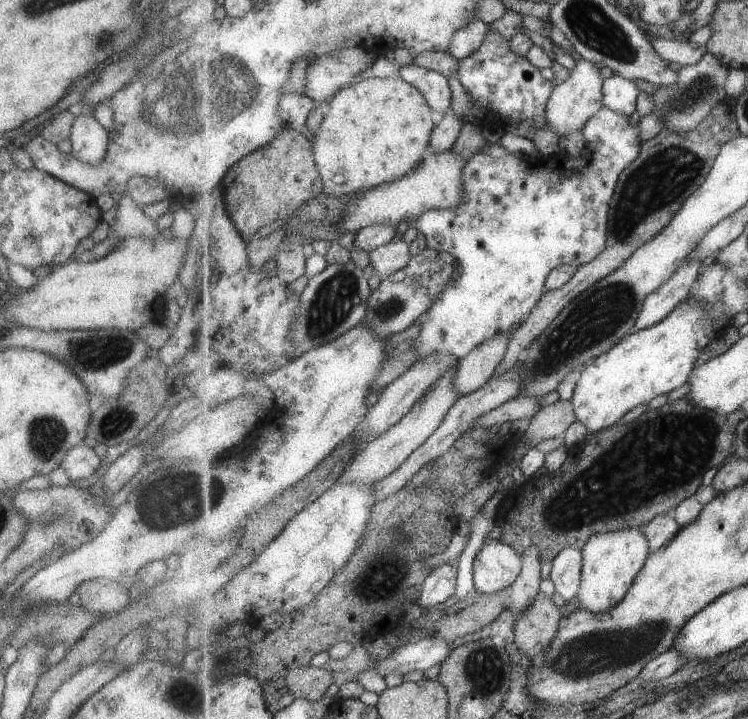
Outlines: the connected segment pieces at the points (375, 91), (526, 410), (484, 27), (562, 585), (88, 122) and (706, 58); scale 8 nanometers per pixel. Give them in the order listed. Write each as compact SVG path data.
M399 75L366 79L344 87L325 107L323 117L320 127L311 137L311 148L324 178L322 194L336 198L397 181L415 170L417 162L423 161L429 153L428 145L438 120L424 94Z
M524 397L515 398L505 402L502 406L483 414L477 418L471 429L488 429L493 425L505 424L505 422L517 421L524 418L530 420L535 417L543 407L547 406L547 402L554 399L553 397L545 397L541 399L525 399Z
M476 19L472 24L456 31L445 53L452 55L457 61L468 58L485 41L491 31L489 26L489 23Z
M572 545L565 548L552 562L552 580L555 592L565 601L577 597L582 584L584 555L581 549Z
M78 115L72 121L69 139L72 155L83 163L97 165L105 155L109 136L94 117Z
M706 52L693 65L685 65L679 70L679 79L676 84L659 86L660 89L654 93L653 113L665 119L665 129L673 131L692 130L696 128L713 111L713 108L721 100L726 99L725 80L729 76L730 69L721 63L719 57L711 52Z

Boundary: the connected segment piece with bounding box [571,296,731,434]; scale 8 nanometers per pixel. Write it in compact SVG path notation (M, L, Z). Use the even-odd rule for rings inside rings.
M689 296L662 322L630 333L617 347L599 356L576 376L571 402L577 421L589 433L601 432L619 423L627 412L640 404L648 404L653 398L688 384L697 356L729 320L730 317L719 325L713 323L702 303Z

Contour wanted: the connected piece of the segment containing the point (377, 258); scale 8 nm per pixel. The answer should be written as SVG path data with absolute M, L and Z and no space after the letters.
M394 239L389 244L370 252L371 265L381 280L409 265L412 260L409 244L402 239Z

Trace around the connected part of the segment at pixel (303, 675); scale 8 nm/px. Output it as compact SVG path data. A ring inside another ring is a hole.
M328 666L321 668L296 667L285 678L289 693L295 699L322 700L334 690L333 671Z

